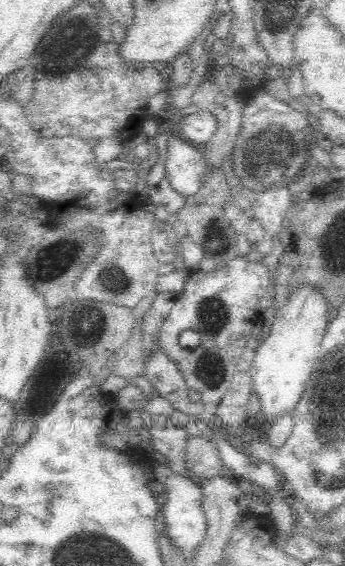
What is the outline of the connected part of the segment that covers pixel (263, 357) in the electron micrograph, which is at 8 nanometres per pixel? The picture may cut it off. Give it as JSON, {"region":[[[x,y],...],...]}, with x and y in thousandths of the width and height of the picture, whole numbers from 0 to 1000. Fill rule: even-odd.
{"region":[[[878,502],[800,548],[797,567],[774,578],[728,647],[730,691],[757,712],[748,737],[774,751],[806,742],[820,728],[849,726],[872,705],[913,638],[925,634],[925,610],[951,576],[948,542],[954,537],[936,518],[901,502]]]}

